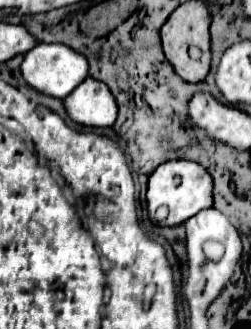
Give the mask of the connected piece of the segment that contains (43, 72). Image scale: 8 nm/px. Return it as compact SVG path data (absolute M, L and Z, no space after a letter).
M37 44L25 54L25 60L21 64L21 74L31 88L35 88L45 96L53 96L61 100L69 96L87 78L87 70L89 70L87 60L65 44Z

